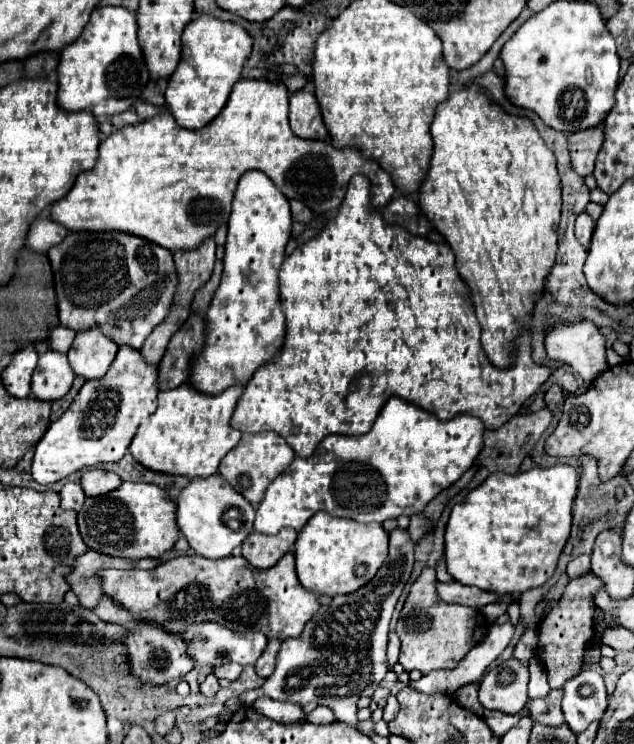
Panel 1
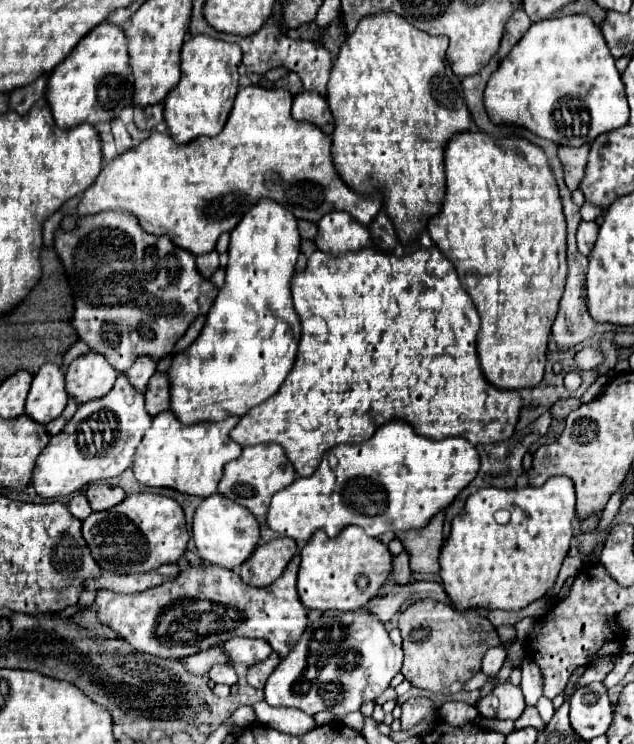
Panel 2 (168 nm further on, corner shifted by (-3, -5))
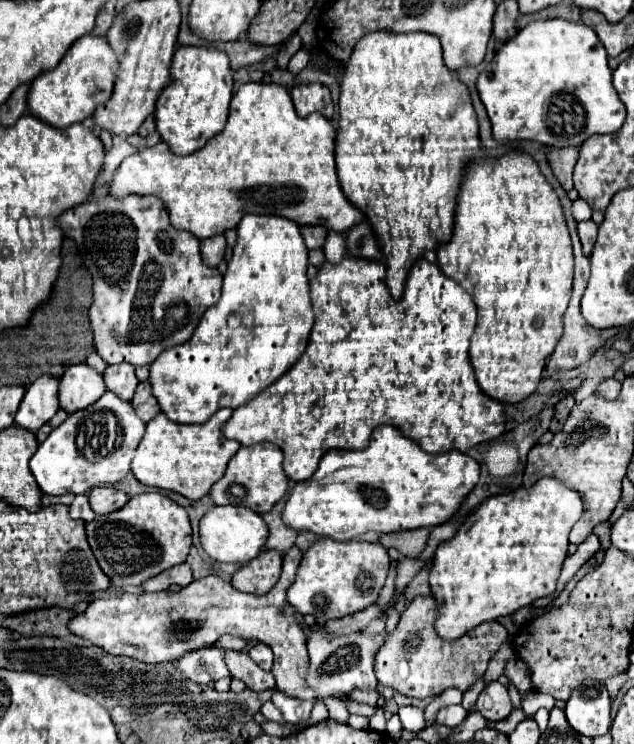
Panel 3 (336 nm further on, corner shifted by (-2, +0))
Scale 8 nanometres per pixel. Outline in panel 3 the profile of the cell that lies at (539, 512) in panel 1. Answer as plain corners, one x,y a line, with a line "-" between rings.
542,477
530,489
520,487
484,499
456,535
440,543
434,553
430,587
438,599
438,635
456,639
478,623
552,595
568,555
568,533
580,515
580,493
556,477

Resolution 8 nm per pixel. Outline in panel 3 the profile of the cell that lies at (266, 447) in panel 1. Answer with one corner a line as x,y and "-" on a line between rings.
260,443
250,447
240,447
238,453
230,459
224,477
212,485
210,497
216,505
244,505
256,513
266,513
276,501
280,501
290,485
288,475
282,467
284,455
274,443

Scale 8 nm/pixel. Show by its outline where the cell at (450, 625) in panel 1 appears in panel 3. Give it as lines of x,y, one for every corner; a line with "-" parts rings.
432,595
412,599
412,603
400,615
396,631
388,635
386,645
376,655
374,671
380,685
394,687
398,693
416,699
436,697
450,687
466,691
470,683
478,679
478,675
486,673
488,661
496,655
500,645
504,641
510,641
508,631
498,621
484,621
474,627
474,633
446,641
436,633
436,617
438,601

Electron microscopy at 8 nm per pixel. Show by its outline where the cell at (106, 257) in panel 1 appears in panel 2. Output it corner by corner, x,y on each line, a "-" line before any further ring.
127,212
81,216
79,224
71,232
63,232
61,228
55,232
55,250
67,270
75,296
75,314
71,320
73,328
93,352
107,356
109,364
117,372
125,372
139,356
151,356
157,362
169,356
191,322
209,312
219,292
211,280
199,276
195,256
191,252
173,244
169,236
143,232
135,216
129,216

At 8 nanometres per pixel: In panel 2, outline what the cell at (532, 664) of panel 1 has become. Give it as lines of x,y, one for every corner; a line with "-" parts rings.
541,696
541,698
539,698
537,710
539,710
539,716
543,718
543,722
545,722
545,724
553,718
553,712
555,712
555,708
553,708
551,700
549,700
549,698
545,698
545,696

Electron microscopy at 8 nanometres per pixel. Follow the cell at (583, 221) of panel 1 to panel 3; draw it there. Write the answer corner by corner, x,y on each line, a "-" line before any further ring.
592,219
578,223
578,235
580,235
580,241
582,241
582,251
586,255
592,253
592,247
594,247
594,241
596,241
596,233
598,233
598,225

